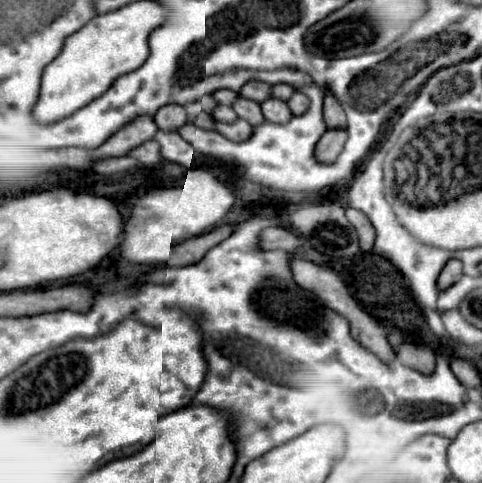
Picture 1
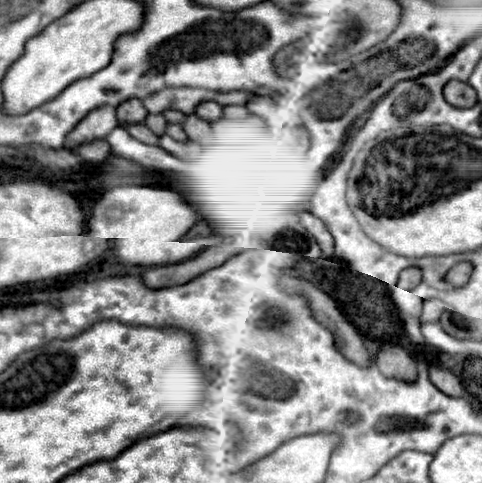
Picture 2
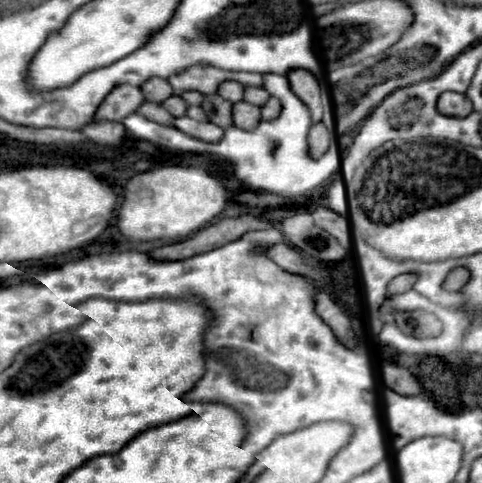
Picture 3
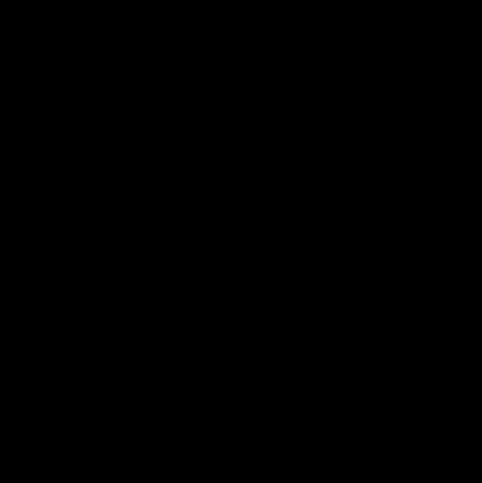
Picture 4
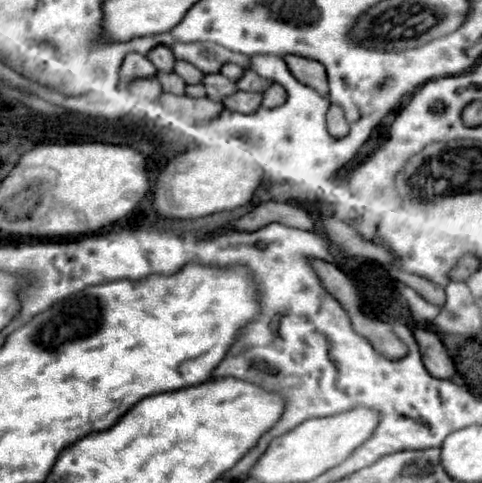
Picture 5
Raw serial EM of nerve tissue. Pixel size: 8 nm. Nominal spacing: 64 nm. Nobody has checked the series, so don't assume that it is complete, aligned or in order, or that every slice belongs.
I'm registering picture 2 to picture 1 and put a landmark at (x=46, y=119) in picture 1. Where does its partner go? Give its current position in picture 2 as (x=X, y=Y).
(x=2, y=116)

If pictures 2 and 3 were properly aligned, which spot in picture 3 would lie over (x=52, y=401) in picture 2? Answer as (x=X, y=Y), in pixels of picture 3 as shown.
(x=54, y=395)

